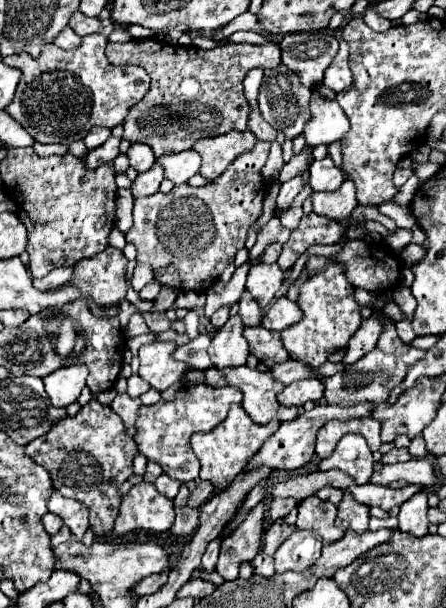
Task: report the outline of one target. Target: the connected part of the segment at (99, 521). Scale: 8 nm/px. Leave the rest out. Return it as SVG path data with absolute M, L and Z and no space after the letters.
M92 397L76 417L62 419L46 435L30 441L26 453L50 473L60 495L74 497L90 509L90 525L96 537L106 537L114 531L122 503L120 487L132 475L132 459L138 455L138 445L126 435L122 419L108 405L100 405Z

